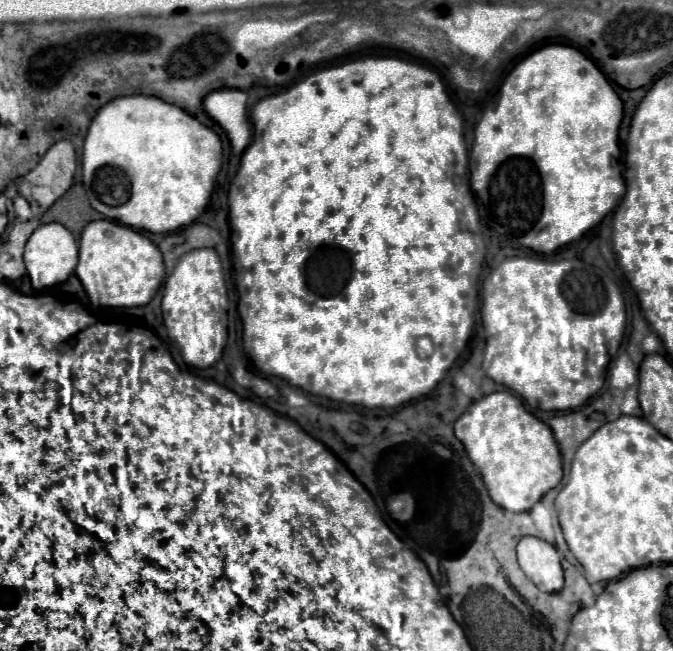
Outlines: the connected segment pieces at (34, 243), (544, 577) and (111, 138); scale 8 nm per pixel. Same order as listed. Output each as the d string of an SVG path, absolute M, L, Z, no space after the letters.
M48 223L48 225L40 225L28 239L26 243L26 251L24 251L24 263L26 263L26 271L30 275L32 287L36 291L64 283L76 263L78 263L78 243L74 239L74 235L60 223Z
M522 537L516 547L518 553L518 565L522 567L524 575L546 593L556 593L562 589L564 575L558 551L554 545L546 543L538 537Z
M152 95L112 99L98 109L84 139L82 179L90 205L112 221L150 233L170 233L194 223L210 205L220 167L220 137L180 107Z

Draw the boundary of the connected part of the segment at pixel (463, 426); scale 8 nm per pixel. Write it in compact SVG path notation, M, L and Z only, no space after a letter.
M498 391L474 401L454 423L456 437L464 443L470 461L480 469L484 485L496 505L522 513L546 491L562 481L562 457L546 423L526 411L510 391Z

